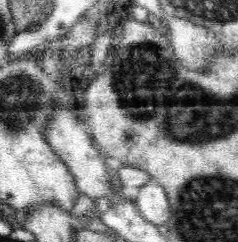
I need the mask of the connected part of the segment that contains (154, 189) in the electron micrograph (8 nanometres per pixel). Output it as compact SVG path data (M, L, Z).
M149 180L135 191L134 201L137 203L140 214L148 222L158 226L167 223L167 219L171 219L166 191L160 183Z

